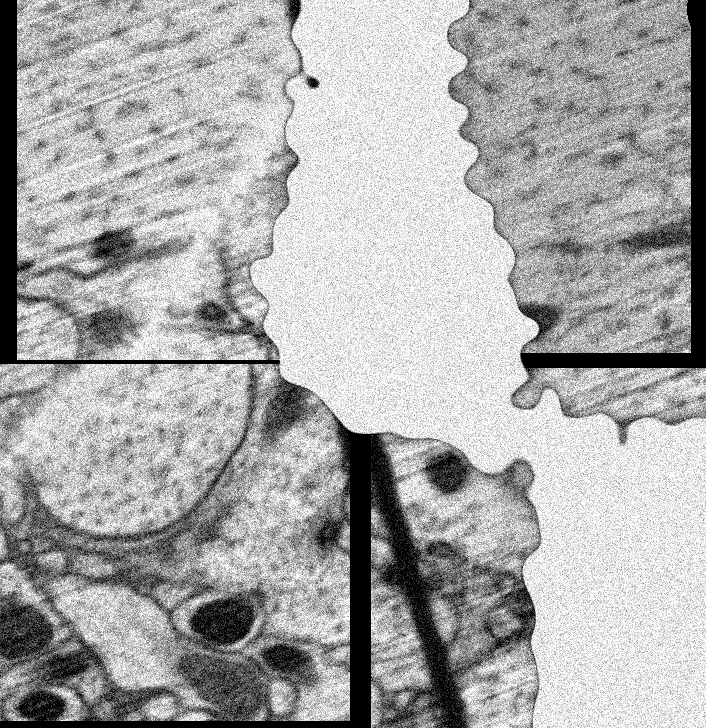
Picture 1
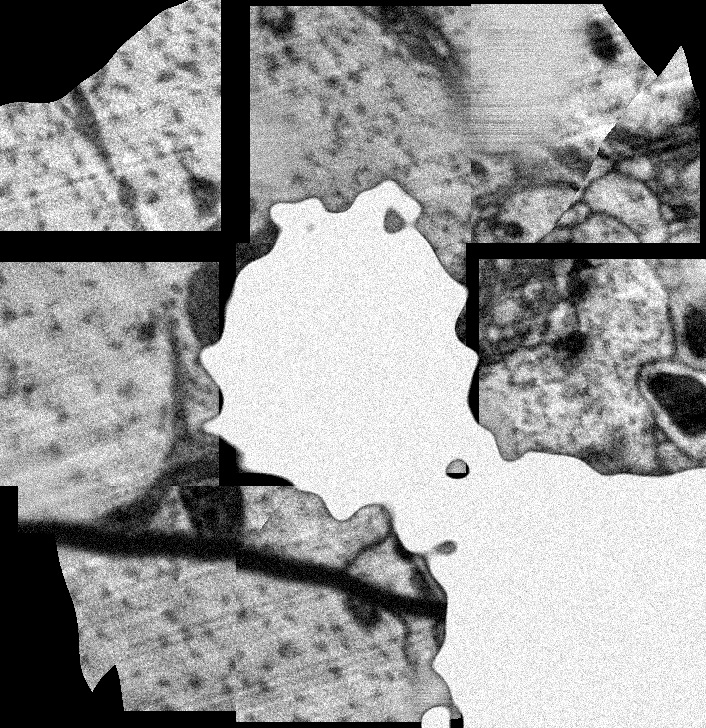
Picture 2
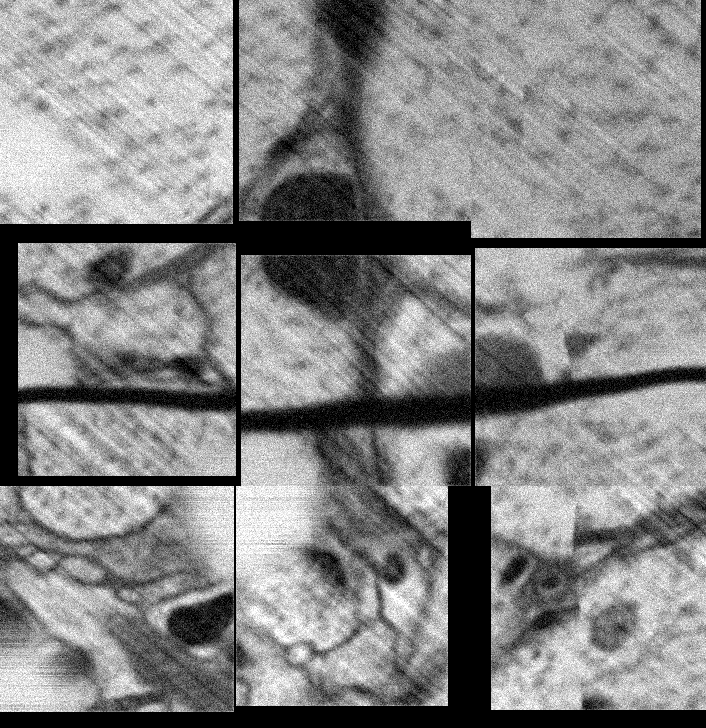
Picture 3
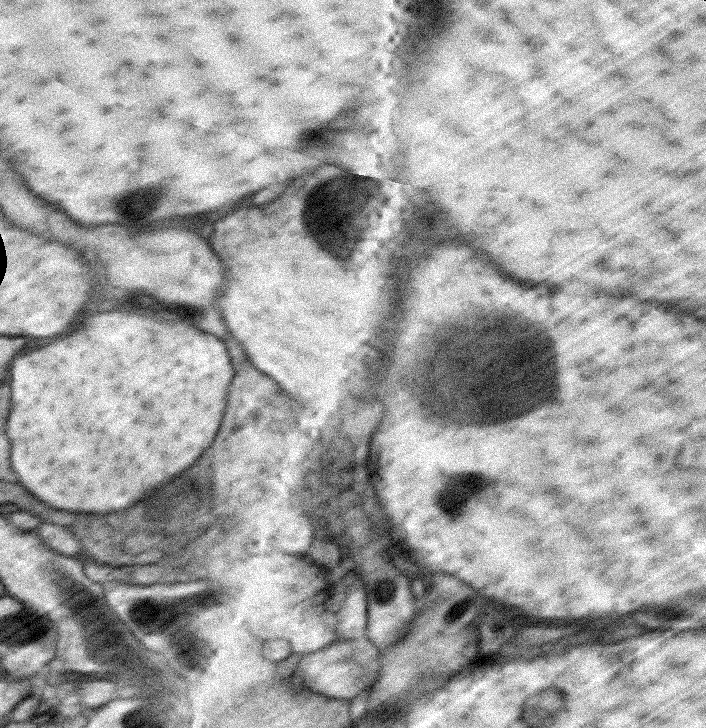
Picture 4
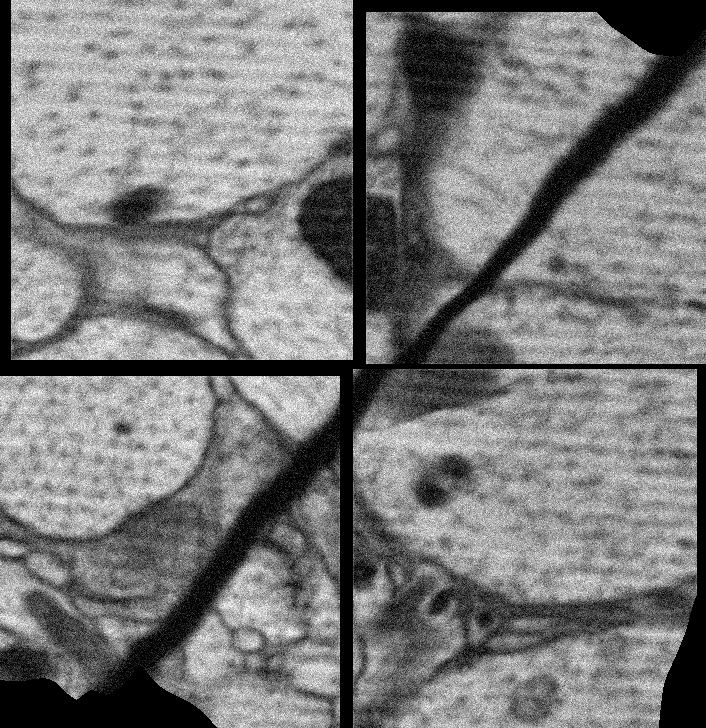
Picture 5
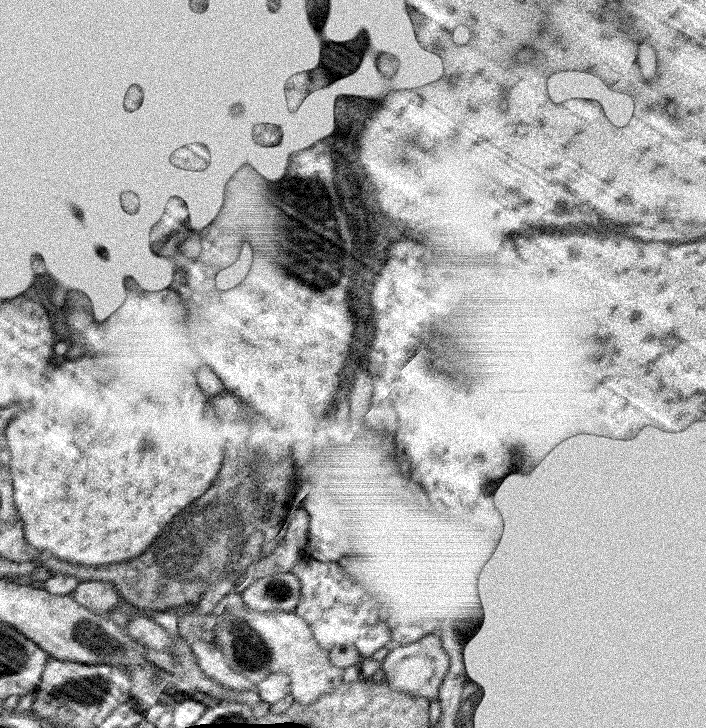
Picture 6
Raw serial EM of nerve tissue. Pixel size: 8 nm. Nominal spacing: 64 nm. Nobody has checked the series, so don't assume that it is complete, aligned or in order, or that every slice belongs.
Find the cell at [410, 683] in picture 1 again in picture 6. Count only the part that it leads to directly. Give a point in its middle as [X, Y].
[419, 668]

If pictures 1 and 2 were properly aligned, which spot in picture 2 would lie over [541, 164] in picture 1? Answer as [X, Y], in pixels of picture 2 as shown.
[63, 290]

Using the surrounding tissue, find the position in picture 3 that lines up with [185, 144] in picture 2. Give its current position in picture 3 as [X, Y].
[626, 345]

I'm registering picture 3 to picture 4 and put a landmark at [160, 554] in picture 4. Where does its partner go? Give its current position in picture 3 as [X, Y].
[188, 560]

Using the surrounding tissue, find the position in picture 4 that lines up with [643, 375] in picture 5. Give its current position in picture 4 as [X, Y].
[671, 396]

